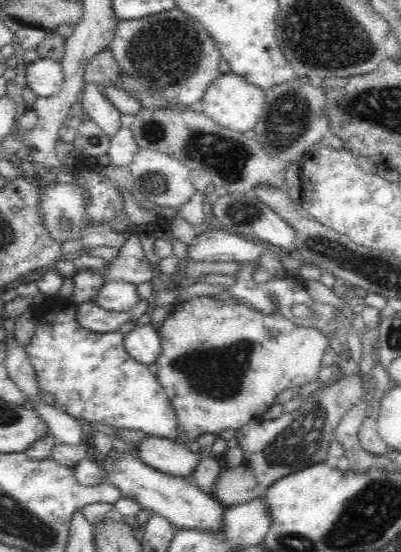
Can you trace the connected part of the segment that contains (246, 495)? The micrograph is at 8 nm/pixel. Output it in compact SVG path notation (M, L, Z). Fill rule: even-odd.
M250 466L227 468L216 480L212 495L225 507L258 498L264 488L258 483Z

